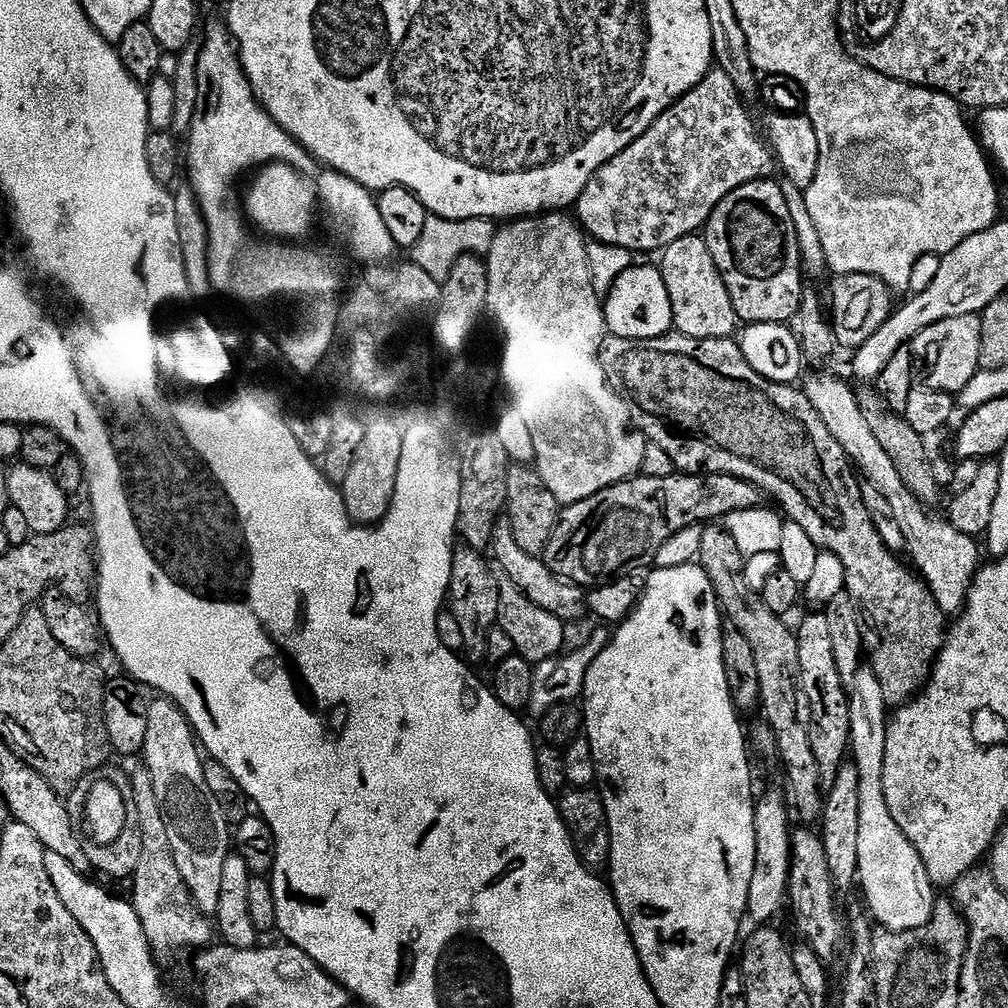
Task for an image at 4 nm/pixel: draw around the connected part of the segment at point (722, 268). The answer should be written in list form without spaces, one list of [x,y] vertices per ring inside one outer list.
[[[775,179],[751,180],[749,184],[731,192],[712,212],[712,217],[702,229],[702,235],[706,246],[710,246],[710,254],[714,254],[714,262],[726,282],[726,290],[730,294],[737,321],[745,325],[766,322],[788,324],[797,319],[806,287],[806,272],[800,262],[794,218],[790,218],[786,198],[782,198],[782,190]]]

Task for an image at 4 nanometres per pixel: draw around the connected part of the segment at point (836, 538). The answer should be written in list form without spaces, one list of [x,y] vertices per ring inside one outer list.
[[[608,334],[600,341],[600,364],[604,367],[604,373],[608,375],[608,383],[612,385],[612,389],[628,403],[633,425],[643,432],[651,443],[662,446],[662,450],[666,450],[666,454],[670,454],[670,458],[676,463],[676,467],[681,473],[732,475],[734,478],[744,479],[746,482],[752,483],[753,486],[760,488],[765,497],[770,498],[770,496],[773,496],[781,504],[779,507],[782,509],[783,515],[789,521],[802,526],[806,534],[813,539],[813,542],[816,543],[820,550],[833,552],[834,555],[841,559],[842,566],[845,567],[845,589],[848,597],[856,603],[856,610],[860,614],[860,629],[864,639],[864,651],[867,661],[878,678],[878,682],[882,682],[882,694],[886,694],[889,709],[895,710],[901,704],[907,704],[927,684],[932,676],[932,667],[935,666],[936,659],[939,658],[944,645],[946,617],[944,611],[938,606],[934,594],[928,588],[928,583],[924,580],[924,577],[913,571],[907,563],[904,565],[900,561],[901,557],[889,550],[886,542],[882,542],[882,538],[878,536],[878,530],[874,530],[874,522],[866,510],[866,502],[860,493],[861,481],[858,479],[848,457],[844,455],[842,446],[838,446],[834,434],[830,434],[826,422],[822,422],[818,410],[814,410],[814,406],[806,393],[791,384],[775,384],[769,380],[764,380],[762,374],[758,374],[758,370],[754,370],[754,366],[750,366],[750,362],[746,362],[739,343],[732,338],[727,340],[719,340],[718,338],[695,340],[689,336],[669,334],[659,336],[653,340],[631,340],[630,338]]]

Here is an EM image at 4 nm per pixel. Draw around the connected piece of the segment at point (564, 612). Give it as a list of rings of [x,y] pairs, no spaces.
[[[501,523],[497,527],[490,545],[490,552],[496,555],[495,567],[503,575],[511,578],[514,586],[518,586],[518,590],[522,594],[526,594],[526,598],[530,598],[530,602],[534,602],[534,606],[542,606],[542,610],[546,610],[546,614],[554,614],[554,618],[565,622],[582,619],[586,616],[585,589],[572,580],[554,574],[554,570],[550,570],[550,566],[543,558],[534,554],[526,554],[526,550],[522,550],[522,546],[518,546],[518,542],[514,542],[514,534],[508,523]]]

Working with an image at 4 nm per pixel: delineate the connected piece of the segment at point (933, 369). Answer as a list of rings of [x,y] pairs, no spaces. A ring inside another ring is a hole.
[[[979,315],[963,316],[962,318],[946,318],[942,322],[934,322],[926,330],[922,330],[914,341],[914,352],[922,365],[923,383],[930,390],[942,390],[959,394],[966,382],[974,378],[976,373],[981,371],[980,351],[982,350],[982,322]]]

